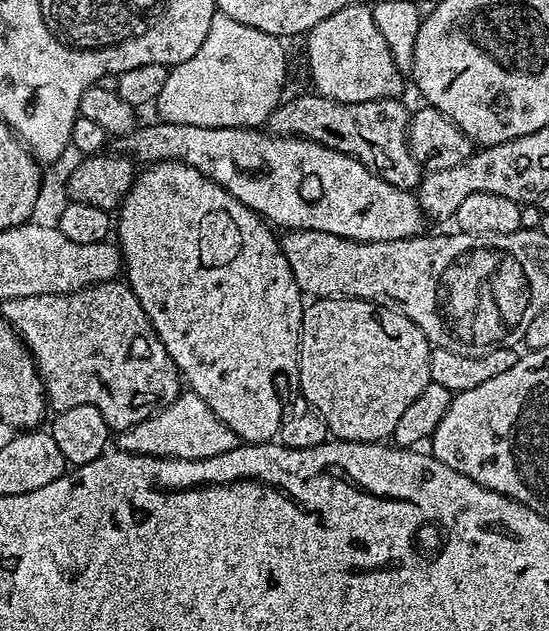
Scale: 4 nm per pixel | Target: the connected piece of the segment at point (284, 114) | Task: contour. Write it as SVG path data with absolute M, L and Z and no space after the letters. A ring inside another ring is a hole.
M309 92L282 101L269 116L266 126L273 134L314 140L326 148L334 148L334 152L342 152L361 162L367 170L374 171L379 178L386 180L386 184L415 191L420 185L422 167L414 160L408 147L410 110L402 103L400 98L383 98L350 104Z

